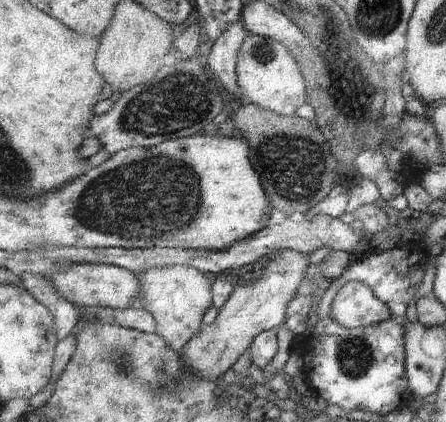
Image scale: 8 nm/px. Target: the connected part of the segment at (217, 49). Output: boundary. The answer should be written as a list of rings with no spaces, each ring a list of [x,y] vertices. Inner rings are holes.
[[[240,22],[235,23],[229,29],[229,33],[219,43],[214,44],[212,54],[207,60],[213,74],[225,85],[226,92],[234,100],[241,96],[245,97],[239,85],[239,77],[237,77],[237,59],[243,43],[249,36],[249,31]]]

